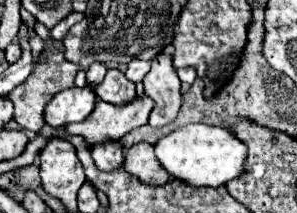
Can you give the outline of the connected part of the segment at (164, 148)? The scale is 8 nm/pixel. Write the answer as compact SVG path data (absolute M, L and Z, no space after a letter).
M203 123L185 125L155 143L155 155L161 167L173 177L191 187L221 187L243 171L247 147L227 129Z

